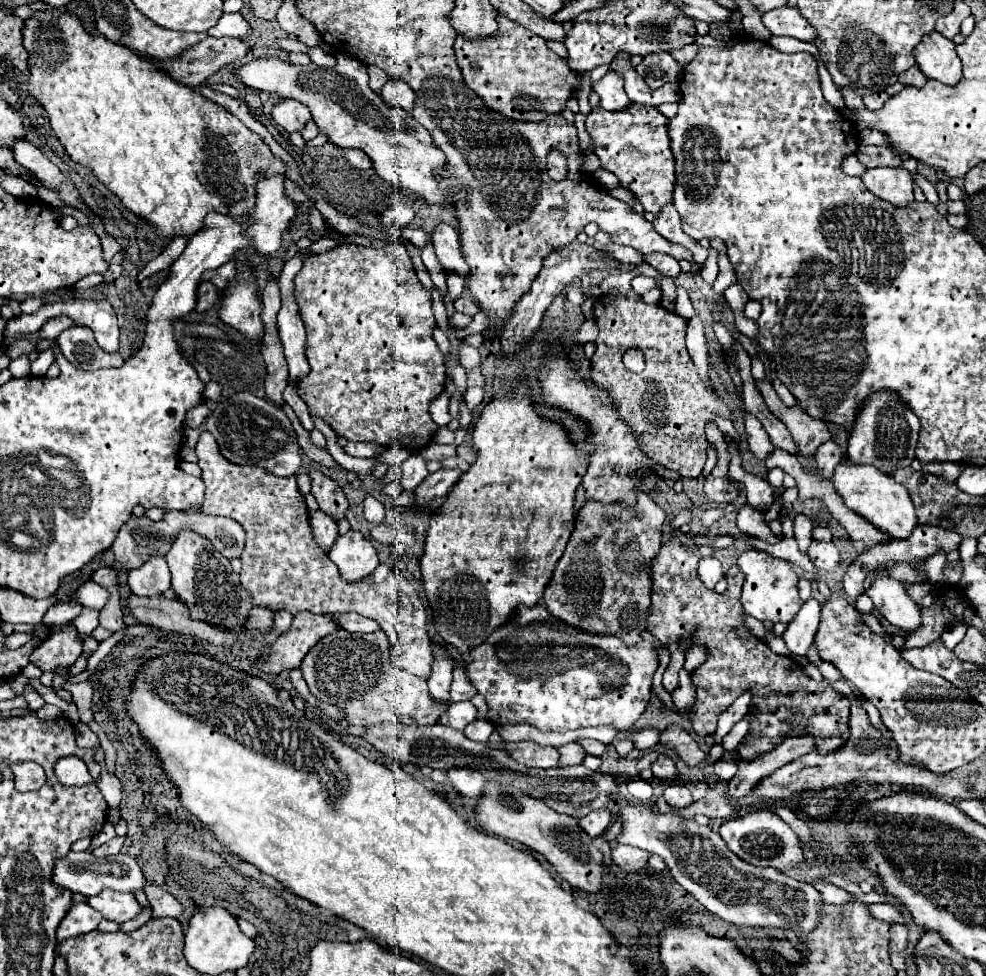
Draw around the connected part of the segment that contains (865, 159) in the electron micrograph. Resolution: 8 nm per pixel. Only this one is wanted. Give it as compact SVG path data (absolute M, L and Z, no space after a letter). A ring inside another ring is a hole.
M859 146L857 158L867 166L901 166L901 158L891 148L879 148L879 146Z

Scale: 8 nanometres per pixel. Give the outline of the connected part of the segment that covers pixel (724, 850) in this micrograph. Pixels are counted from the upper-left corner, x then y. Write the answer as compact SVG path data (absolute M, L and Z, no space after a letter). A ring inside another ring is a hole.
M635 804L619 806L617 818L621 818L617 842L661 856L673 878L717 918L741 928L773 926L805 934L815 930L823 906L821 894L811 884L797 882L779 870L757 868L733 858L735 854L711 826L699 826L695 820L685 820L675 812L661 814L649 806Z

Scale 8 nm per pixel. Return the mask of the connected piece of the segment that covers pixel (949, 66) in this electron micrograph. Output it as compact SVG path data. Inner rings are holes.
M929 32L921 38L921 42L913 50L915 64L919 70L941 84L957 84L961 78L961 60L955 52L953 40L943 34Z

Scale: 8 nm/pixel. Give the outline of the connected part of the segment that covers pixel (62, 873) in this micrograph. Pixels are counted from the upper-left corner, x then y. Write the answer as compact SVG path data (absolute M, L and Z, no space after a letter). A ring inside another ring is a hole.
M69 852L65 858L59 858L53 866L53 882L69 892L79 892L83 896L99 894L103 888L119 890L119 892L133 892L143 890L145 876L139 864L127 854L115 854L107 858L93 858L91 852Z

